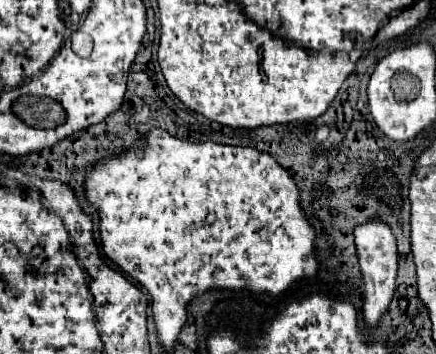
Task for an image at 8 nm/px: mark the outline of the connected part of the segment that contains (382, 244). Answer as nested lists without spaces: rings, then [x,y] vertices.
[[[371,218],[365,224],[359,224],[355,228],[355,244],[357,244],[357,254],[361,262],[361,272],[365,280],[365,304],[363,304],[363,316],[369,326],[377,326],[379,318],[385,314],[393,292],[395,292],[395,278],[397,278],[397,246],[395,246],[395,236],[391,228],[377,220]]]

